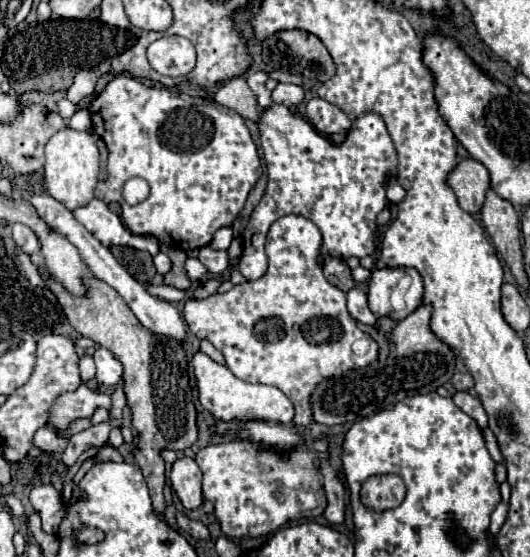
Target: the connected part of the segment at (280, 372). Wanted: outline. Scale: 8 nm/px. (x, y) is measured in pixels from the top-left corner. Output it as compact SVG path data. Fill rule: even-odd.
M283 216L271 224L267 234L265 250L269 256L269 268L265 276L233 286L229 292L213 294L203 300L189 298L183 308L183 320L187 328L199 340L209 340L225 356L227 368L237 378L249 384L277 386L281 388L281 392L285 392L285 396L295 406L293 424L297 428L307 428L313 422L311 394L321 380L339 376L351 368L363 368L367 356L371 352L377 352L375 340L367 332L363 332L349 316L345 306L345 292L337 286L331 286L323 276L323 270L317 262L319 248L321 232L311 220L305 220L303 216ZM357 340L369 340L369 348L361 356L353 352L353 344Z

